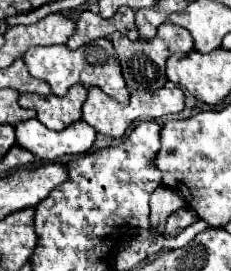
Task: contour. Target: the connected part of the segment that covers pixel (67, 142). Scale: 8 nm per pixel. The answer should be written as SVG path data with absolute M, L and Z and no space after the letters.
M30 119L18 123L16 139L20 147L34 153L38 159L54 161L64 155L88 153L96 139L96 131L86 121L72 123L72 127L64 131L50 131L38 123L38 119Z

